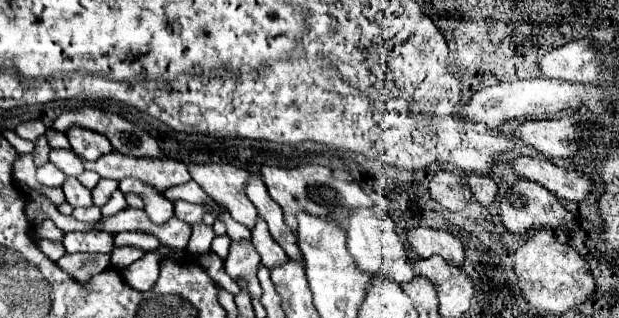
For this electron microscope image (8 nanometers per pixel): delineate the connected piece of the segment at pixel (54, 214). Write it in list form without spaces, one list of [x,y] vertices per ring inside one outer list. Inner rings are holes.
[[[31,192],[31,198],[33,198],[33,200],[39,200],[39,204],[43,204],[43,210],[47,212],[47,216],[51,216],[51,220],[53,220],[63,232],[91,232],[91,230],[97,230],[97,224],[79,222],[79,220],[75,220],[73,216],[63,216],[63,214],[59,214],[59,210],[57,210],[53,204],[45,202],[45,198],[41,198],[41,196],[35,194],[35,192]]]

